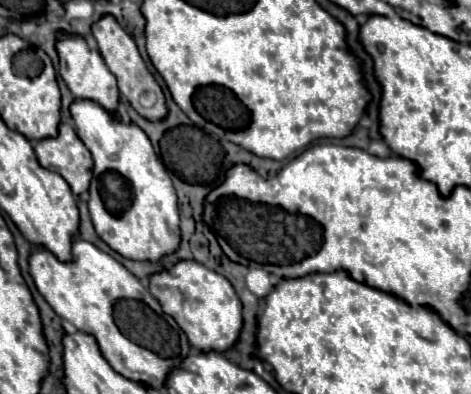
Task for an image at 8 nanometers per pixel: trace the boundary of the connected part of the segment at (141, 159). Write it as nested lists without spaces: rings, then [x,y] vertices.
[[[74,100],[70,114],[78,138],[90,150],[94,160],[88,210],[96,234],[118,254],[130,260],[160,260],[180,244],[178,198],[164,168],[156,156],[146,132],[134,122],[126,124],[116,112],[108,112],[94,100]]]

